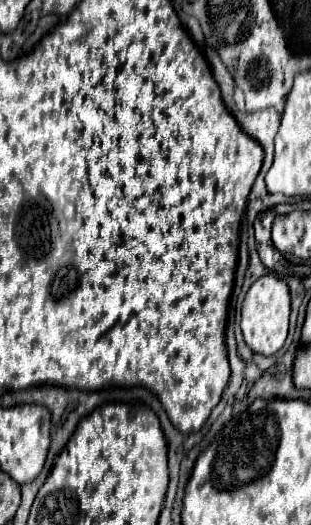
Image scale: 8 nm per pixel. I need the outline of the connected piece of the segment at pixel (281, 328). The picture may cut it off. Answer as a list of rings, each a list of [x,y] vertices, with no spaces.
[[[273,275],[259,277],[259,281],[255,281],[251,285],[251,289],[247,291],[245,301],[243,301],[243,309],[241,309],[241,331],[243,331],[243,339],[245,339],[247,347],[255,353],[261,353],[261,355],[275,355],[287,339],[287,329],[289,329],[289,289],[287,289],[287,283],[273,277]]]

